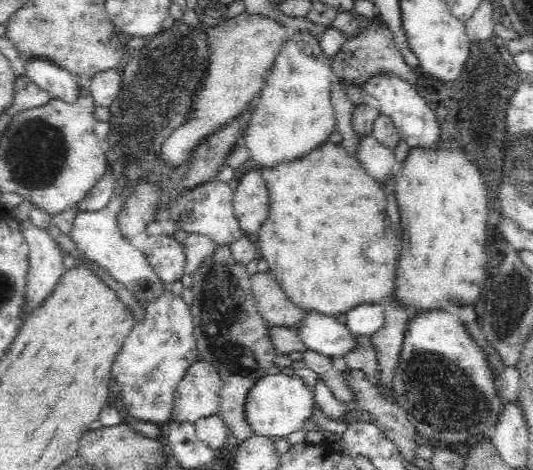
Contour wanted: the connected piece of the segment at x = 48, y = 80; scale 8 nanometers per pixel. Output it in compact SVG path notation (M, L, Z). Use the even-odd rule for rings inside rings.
M30 58L24 64L25 76L46 90L51 99L72 103L79 96L81 78L75 74L46 58Z

